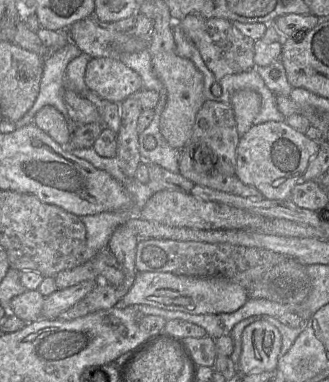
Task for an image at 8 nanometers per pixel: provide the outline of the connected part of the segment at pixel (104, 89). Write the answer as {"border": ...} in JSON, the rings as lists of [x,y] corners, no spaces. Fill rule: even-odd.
{"border":[[[108,57],[91,58],[85,69],[84,81],[88,90],[118,104],[144,89],[137,72],[119,59]]]}

